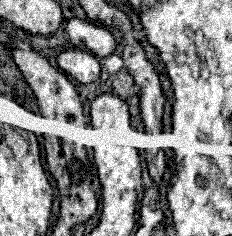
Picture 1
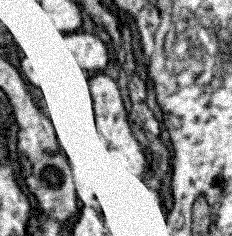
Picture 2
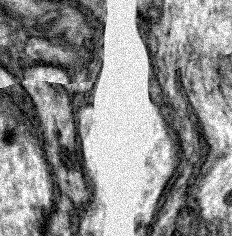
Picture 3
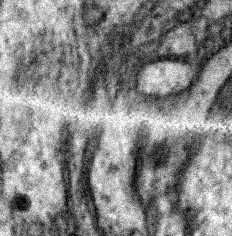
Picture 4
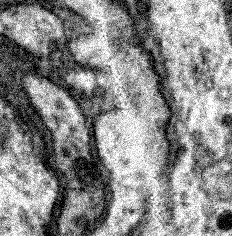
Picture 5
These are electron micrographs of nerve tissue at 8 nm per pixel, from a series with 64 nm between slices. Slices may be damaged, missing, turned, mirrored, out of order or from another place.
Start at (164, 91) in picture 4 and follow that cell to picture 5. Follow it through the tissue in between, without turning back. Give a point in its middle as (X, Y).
(82, 80)

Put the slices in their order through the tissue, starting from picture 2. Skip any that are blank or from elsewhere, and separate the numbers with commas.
2, 4, 3, 1, 5

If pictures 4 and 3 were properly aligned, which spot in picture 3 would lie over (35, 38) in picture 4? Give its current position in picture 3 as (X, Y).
(201, 38)

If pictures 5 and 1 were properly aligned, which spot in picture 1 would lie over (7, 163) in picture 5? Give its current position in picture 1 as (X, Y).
(4, 161)

